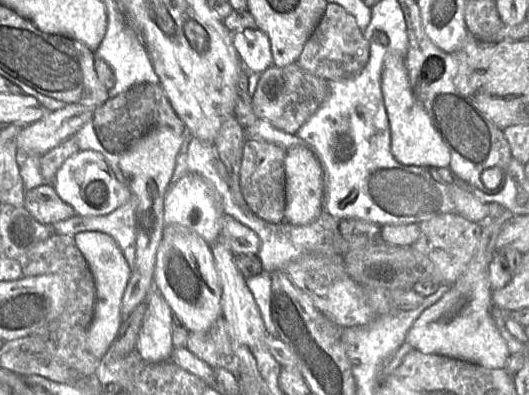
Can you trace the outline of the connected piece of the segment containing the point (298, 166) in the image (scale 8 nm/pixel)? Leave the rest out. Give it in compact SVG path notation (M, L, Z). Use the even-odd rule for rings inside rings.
M294 146L286 150L286 208L285 222L304 226L315 221L324 211L324 172L315 153L305 146Z

